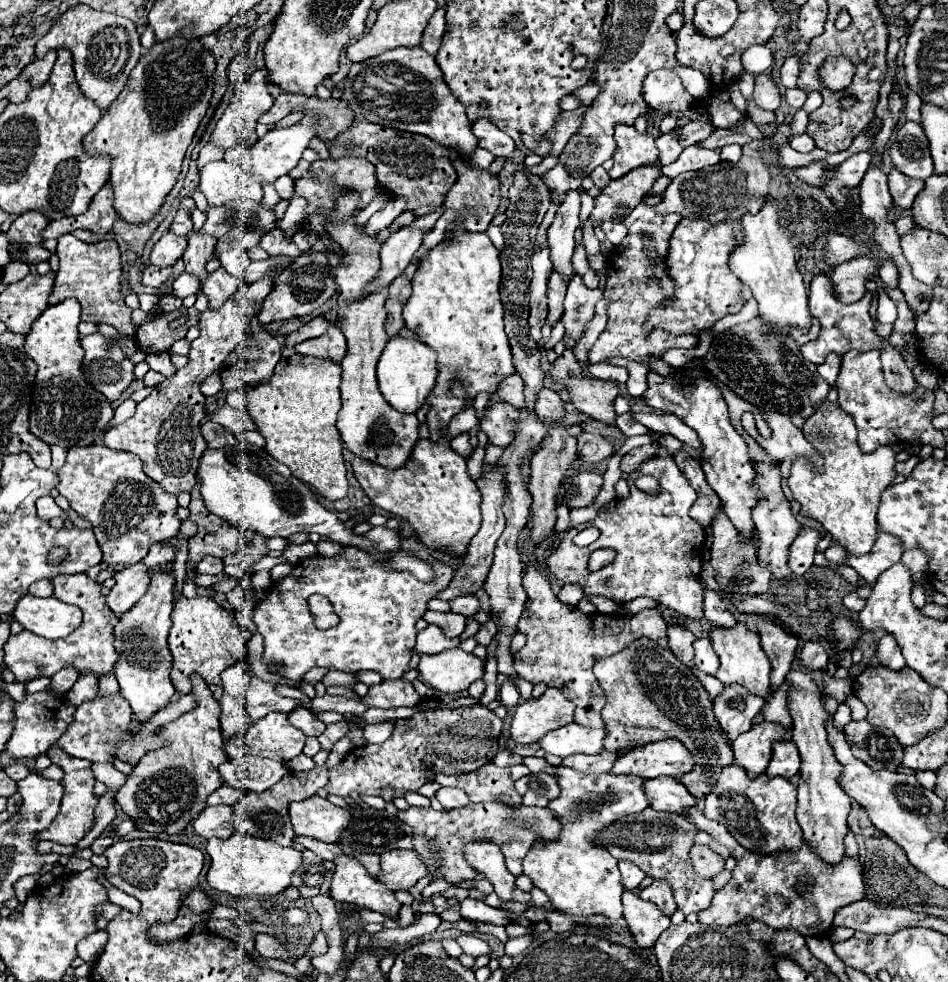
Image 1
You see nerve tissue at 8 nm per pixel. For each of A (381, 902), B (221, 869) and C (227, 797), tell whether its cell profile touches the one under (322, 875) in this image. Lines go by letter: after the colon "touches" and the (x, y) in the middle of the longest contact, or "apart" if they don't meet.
A: touches (332, 876)
B: touches (296, 868)
C: apart

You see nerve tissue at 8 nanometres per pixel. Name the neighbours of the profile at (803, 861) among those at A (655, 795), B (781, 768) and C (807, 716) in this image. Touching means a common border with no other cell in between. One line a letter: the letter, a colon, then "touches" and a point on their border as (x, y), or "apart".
A: touches (689, 805)
B: apart
C: touches (822, 856)

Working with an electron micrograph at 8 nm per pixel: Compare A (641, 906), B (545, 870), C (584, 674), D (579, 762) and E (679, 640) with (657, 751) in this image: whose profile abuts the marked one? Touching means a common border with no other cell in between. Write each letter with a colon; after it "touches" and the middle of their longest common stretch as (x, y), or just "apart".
A: apart
B: touches (627, 774)
C: apart
D: touches (618, 758)
E: apart

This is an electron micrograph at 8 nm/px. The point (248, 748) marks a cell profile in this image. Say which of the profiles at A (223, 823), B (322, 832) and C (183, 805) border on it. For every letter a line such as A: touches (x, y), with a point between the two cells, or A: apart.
A: apart
B: apart
C: touches (223, 749)

